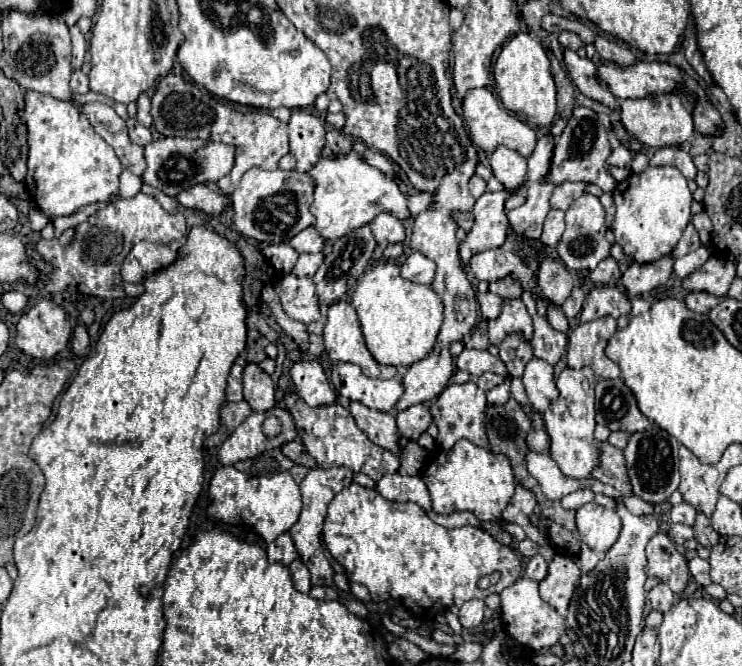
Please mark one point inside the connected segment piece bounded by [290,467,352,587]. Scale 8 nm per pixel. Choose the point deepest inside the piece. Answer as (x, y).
(318, 489)

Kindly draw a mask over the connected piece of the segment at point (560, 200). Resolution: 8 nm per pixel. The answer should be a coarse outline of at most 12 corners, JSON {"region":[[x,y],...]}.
{"region":[[586,183],[556,185],[550,207],[566,211]]}

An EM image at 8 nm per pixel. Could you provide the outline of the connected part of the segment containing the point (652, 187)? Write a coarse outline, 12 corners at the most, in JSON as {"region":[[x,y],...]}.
{"region":[[676,167],[616,185],[612,233],[636,263],[670,255],[690,223]]}

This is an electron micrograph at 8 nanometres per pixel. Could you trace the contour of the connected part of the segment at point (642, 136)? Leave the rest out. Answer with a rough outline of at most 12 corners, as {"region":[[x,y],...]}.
{"region":[[674,93],[622,103],[622,123],[656,149],[694,135]]}

